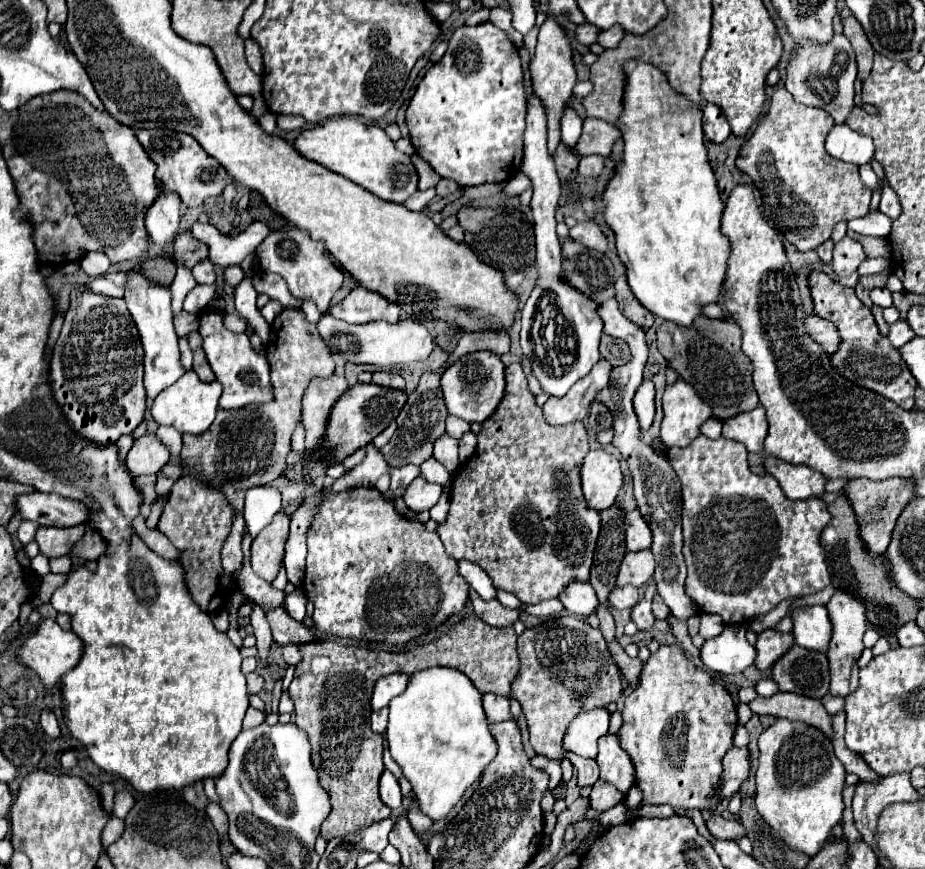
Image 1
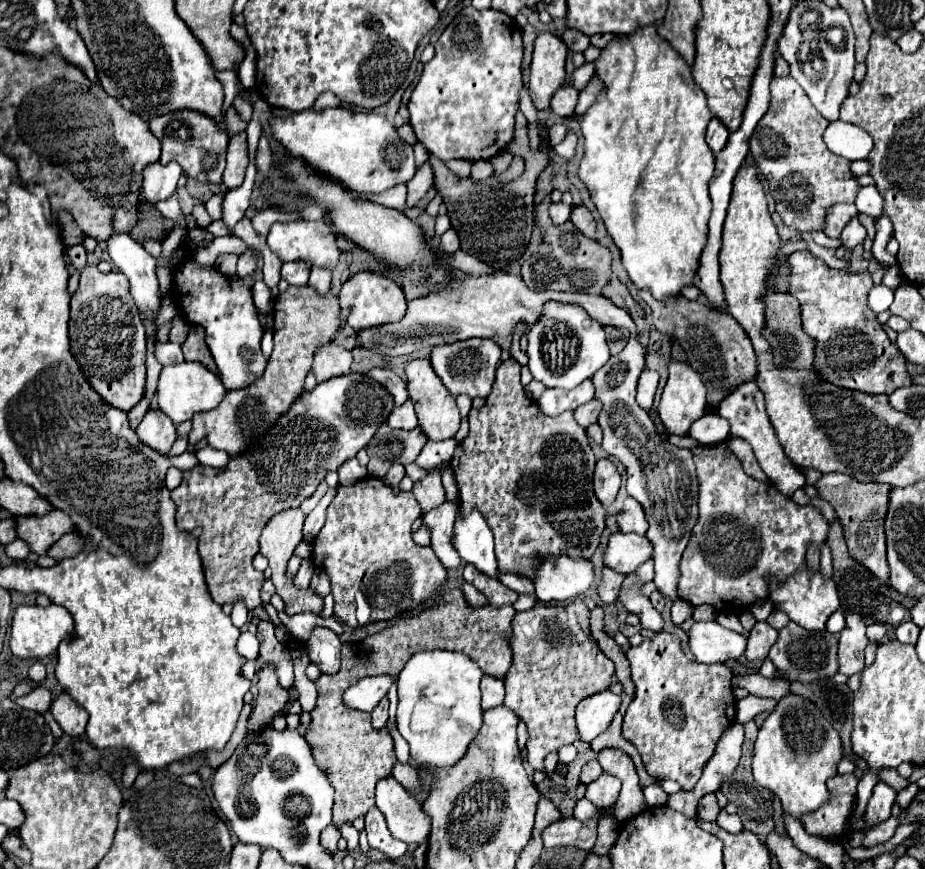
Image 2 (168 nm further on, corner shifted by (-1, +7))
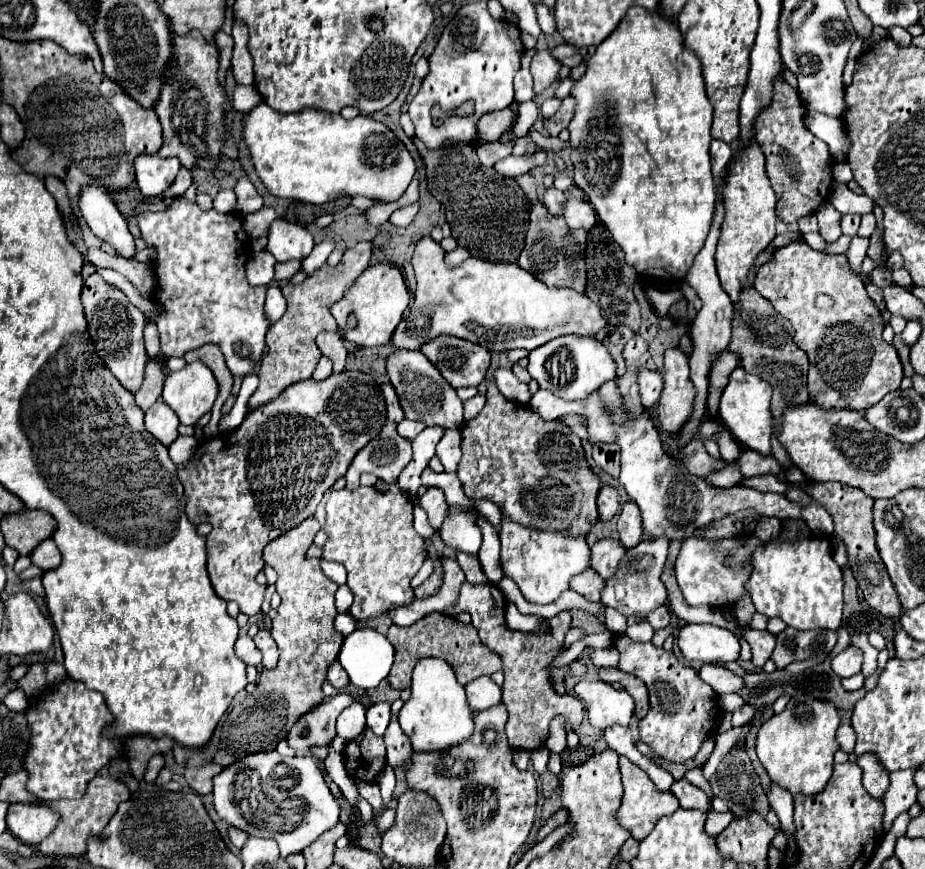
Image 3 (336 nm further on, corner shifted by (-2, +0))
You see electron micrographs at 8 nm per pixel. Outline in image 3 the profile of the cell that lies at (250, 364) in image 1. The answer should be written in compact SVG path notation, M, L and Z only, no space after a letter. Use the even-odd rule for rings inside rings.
M175 198L165 212L139 214L137 220L143 240L149 246L157 248L157 260L155 260L157 292L153 300L163 308L163 312L159 316L153 316L151 320L159 328L161 354L165 358L183 356L183 352L187 350L203 346L205 342L213 342L221 348L233 376L251 374L263 356L265 334L269 330L269 324L263 314L267 286L253 288L245 278L245 262L249 260L251 250L249 250L249 238L241 224L241 216L235 216L235 212L219 214L217 210L203 212L195 202Z

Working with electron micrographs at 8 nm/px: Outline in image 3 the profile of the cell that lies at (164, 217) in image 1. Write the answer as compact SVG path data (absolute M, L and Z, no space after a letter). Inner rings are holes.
M139 156L135 160L137 186L145 198L163 196L163 192L175 182L179 170L181 170L181 162L177 158Z

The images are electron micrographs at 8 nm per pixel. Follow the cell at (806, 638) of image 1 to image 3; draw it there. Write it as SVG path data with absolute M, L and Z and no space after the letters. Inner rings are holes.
M809 536L795 544L775 538L765 548L757 548L753 552L753 572L747 590L757 612L781 618L791 628L837 630L841 626L843 578L841 568L833 560L831 542L825 536Z

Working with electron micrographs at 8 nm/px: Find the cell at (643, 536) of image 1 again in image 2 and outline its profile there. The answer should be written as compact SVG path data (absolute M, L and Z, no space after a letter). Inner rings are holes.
M628 497L624 501L624 505L618 511L616 519L618 519L620 531L624 531L624 533L644 535L648 531L648 521L644 517L644 509L642 509L642 505L634 497Z

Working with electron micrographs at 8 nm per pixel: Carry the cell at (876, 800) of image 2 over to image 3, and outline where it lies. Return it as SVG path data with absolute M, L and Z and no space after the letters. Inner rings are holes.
M859 756L857 764L863 768L863 786L865 790L877 798L883 800L885 790L889 788L889 774L881 768L881 764L877 762L875 756Z

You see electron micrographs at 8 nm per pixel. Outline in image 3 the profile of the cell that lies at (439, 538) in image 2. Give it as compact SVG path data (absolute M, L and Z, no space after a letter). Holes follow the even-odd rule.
M415 502L415 532L425 540L431 540L435 534L435 530L427 524L427 514L421 510L417 502Z

